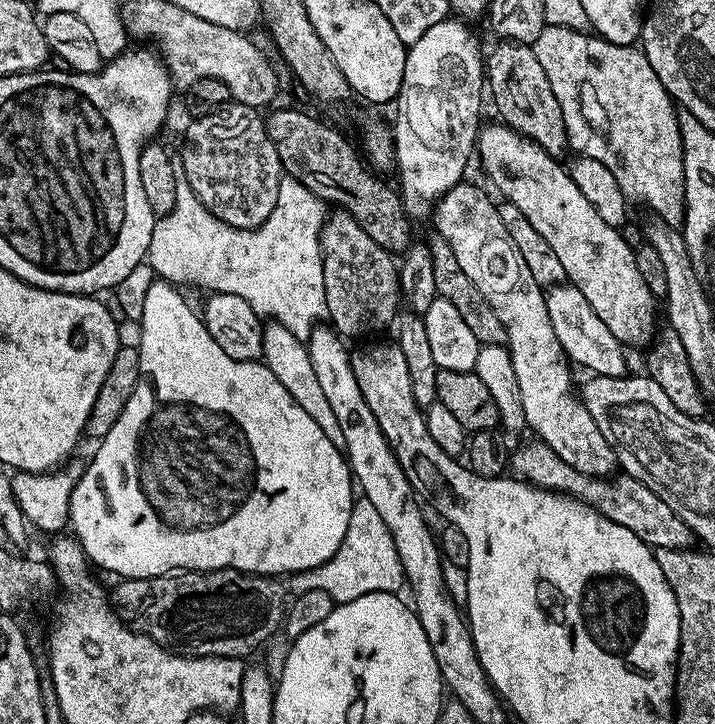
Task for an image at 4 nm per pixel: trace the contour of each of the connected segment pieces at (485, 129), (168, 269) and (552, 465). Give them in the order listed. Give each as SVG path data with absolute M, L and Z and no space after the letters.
M495 123L481 127L475 149L489 182L546 238L550 250L562 262L567 283L582 292L614 338L623 346L651 345L658 332L658 300L650 294L650 286L642 282L636 253L623 240L621 229L606 226L601 216L594 214L594 206L574 186L567 167L560 165L557 157L507 124Z
M174 161L173 166L177 184L174 208L167 216L157 219L150 234L146 263L152 267L153 273L173 286L201 284L202 287L209 288L207 291L212 294L238 294L238 298L250 302L257 316L281 323L296 338L307 342L318 322L323 321L328 314L326 286L322 278L323 254L320 250L320 232L326 221L324 201L297 180L285 178L278 186L278 202L274 206L274 214L266 218L261 228L232 228L226 222L214 218L214 214L210 214L202 202L198 202L186 182L184 167L180 162Z
M539 442L524 444L520 449L513 451L510 456L510 472L517 480L526 484L532 484L535 488L544 488L547 492L558 492L562 496L570 496L573 500L580 500L588 504L598 514L610 518L610 522L618 522L618 526L626 526L626 530L634 530L642 542L646 542L653 550L662 548L674 548L684 550L693 543L694 537L686 522L654 494L642 482L638 482L633 476L616 474L611 478L587 476L574 466L566 466L550 446Z

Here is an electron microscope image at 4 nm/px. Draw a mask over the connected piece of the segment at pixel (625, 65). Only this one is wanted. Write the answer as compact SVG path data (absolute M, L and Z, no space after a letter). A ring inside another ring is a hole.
M553 24L547 25L542 30L542 34L538 34L534 47L538 62L542 62L542 70L546 70L546 78L550 78L550 90L554 90L554 98L558 98L558 106L562 110L562 118L568 135L568 148L571 151L574 150L573 153L589 156L602 162L602 166L610 166L610 174L614 174L614 178L618 178L618 186L622 186L622 194L627 196L629 201L641 200L656 215L653 217L659 218L672 229L679 229L684 222L684 155L682 154L680 117L677 105L662 86L658 74L654 74L644 51L639 47L627 44L611 44L596 34L576 32L573 28L563 28Z

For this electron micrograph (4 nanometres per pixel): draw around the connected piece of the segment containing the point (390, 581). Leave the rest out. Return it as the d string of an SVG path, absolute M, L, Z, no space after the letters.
M363 498L357 499L352 505L348 533L346 538L342 538L342 546L334 554L334 558L330 558L316 570L292 573L286 580L287 591L293 597L308 594L317 588L330 594L336 604L345 604L371 592L399 593L405 584L402 562L398 558L394 538L390 530L386 530L386 522L378 518L378 510L374 510L374 506L370 506L370 502Z

